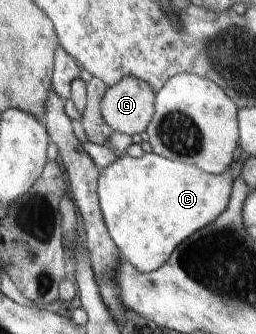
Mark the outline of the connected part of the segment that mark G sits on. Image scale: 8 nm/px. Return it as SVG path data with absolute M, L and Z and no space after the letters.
M125 77L124 81L108 87L101 101L102 117L115 132L128 136L147 133L156 113L156 95L143 79Z

